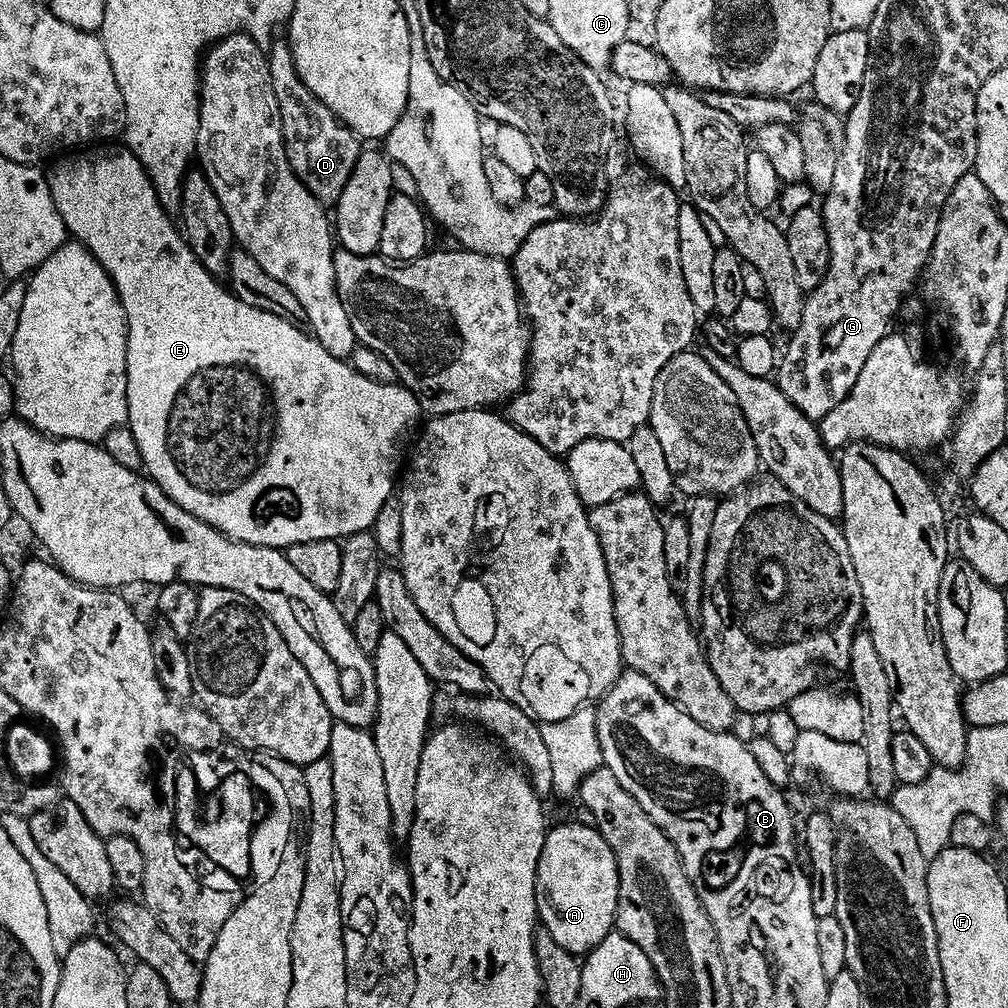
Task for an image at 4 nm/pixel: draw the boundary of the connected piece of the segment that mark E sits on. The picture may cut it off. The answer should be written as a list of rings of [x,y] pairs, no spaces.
[[[96,146],[91,150],[80,150],[75,154],[65,155],[64,158],[65,160],[61,164],[54,165],[50,170],[47,169],[48,185],[52,191],[54,206],[58,206],[58,214],[62,214],[62,222],[68,227],[69,237],[73,241],[82,242],[85,248],[92,251],[94,258],[99,264],[108,271],[108,275],[112,277],[116,287],[116,292],[120,295],[120,305],[126,310],[126,318],[128,319],[128,424],[132,429],[134,438],[138,438],[138,450],[142,450],[142,458],[144,459],[144,468],[147,475],[155,480],[157,486],[167,494],[169,500],[173,500],[178,506],[182,506],[182,510],[194,514],[194,518],[198,518],[203,524],[216,528],[223,536],[228,536],[232,540],[237,540],[250,546],[287,550],[298,546],[302,542],[318,542],[319,540],[343,541],[345,538],[359,532],[371,530],[376,525],[376,519],[379,512],[382,511],[382,506],[386,506],[386,502],[393,499],[394,484],[392,488],[392,479],[396,476],[396,463],[400,460],[400,443],[408,439],[411,441],[414,433],[421,427],[420,419],[422,419],[422,413],[418,398],[414,398],[412,391],[399,383],[383,384],[382,382],[374,382],[370,378],[366,378],[357,368],[352,367],[349,361],[334,358],[332,354],[322,350],[322,346],[317,342],[315,336],[309,334],[305,329],[290,326],[290,322],[282,322],[282,318],[274,318],[274,314],[266,314],[262,310],[254,310],[254,306],[246,306],[246,302],[239,300],[225,285],[223,288],[220,285],[223,283],[217,277],[211,276],[206,270],[206,266],[202,266],[202,262],[198,262],[198,258],[192,253],[192,248],[188,245],[188,241],[178,231],[177,225],[176,228],[172,225],[172,220],[168,217],[171,216],[169,209],[165,208],[164,203],[161,202],[160,195],[156,193],[156,188],[152,185],[151,178],[148,177],[148,172],[142,166],[139,158],[133,152],[128,151],[127,147]]]

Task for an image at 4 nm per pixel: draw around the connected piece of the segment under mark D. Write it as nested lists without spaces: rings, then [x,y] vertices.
[[[277,39],[271,45],[267,58],[274,94],[280,103],[290,166],[319,204],[335,206],[342,198],[342,190],[346,190],[346,182],[350,182],[350,174],[354,174],[354,166],[358,166],[362,141],[345,124],[340,123],[321,100],[314,98],[306,82],[302,82],[294,62],[292,46],[287,39]]]

